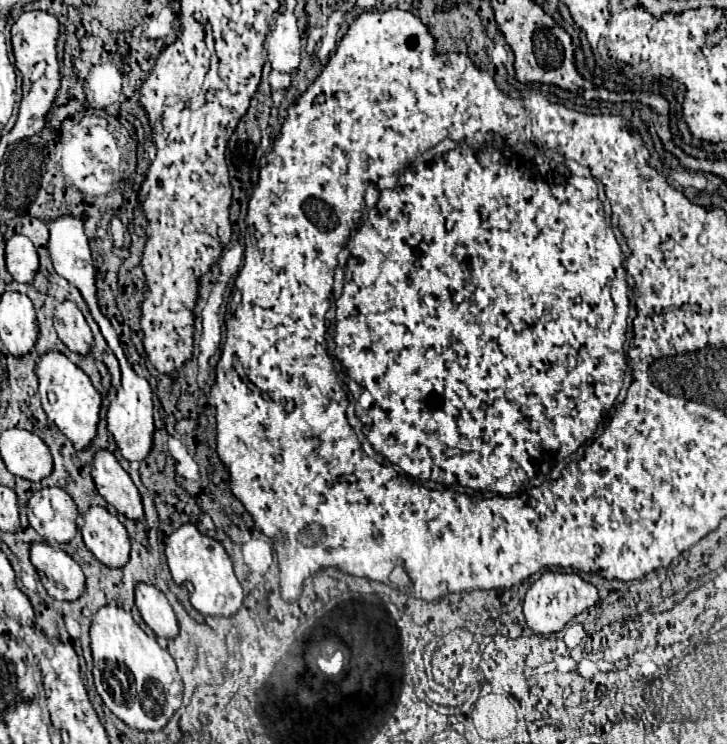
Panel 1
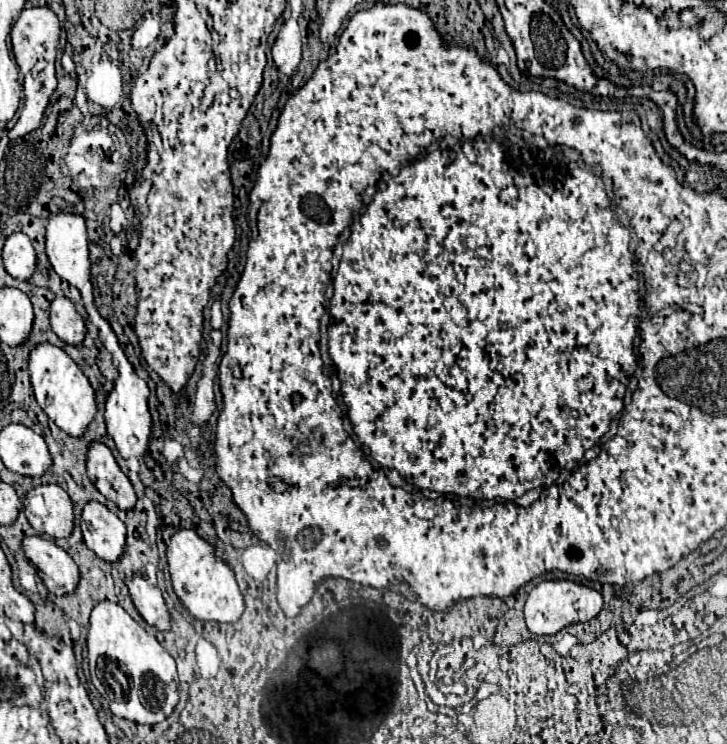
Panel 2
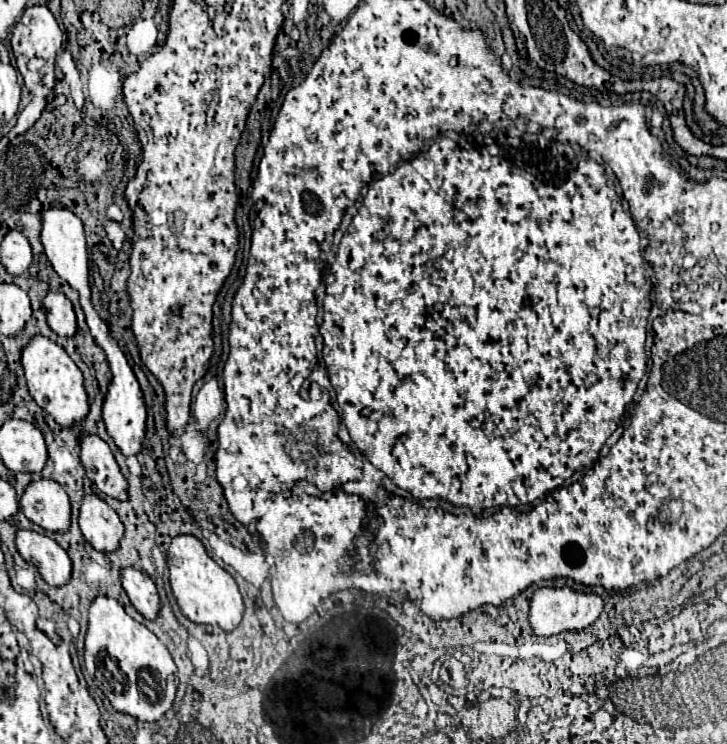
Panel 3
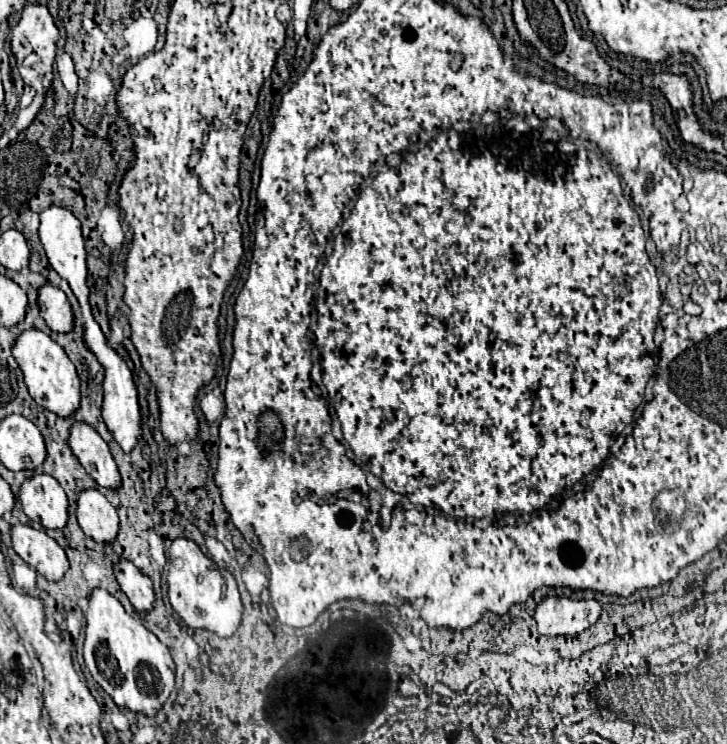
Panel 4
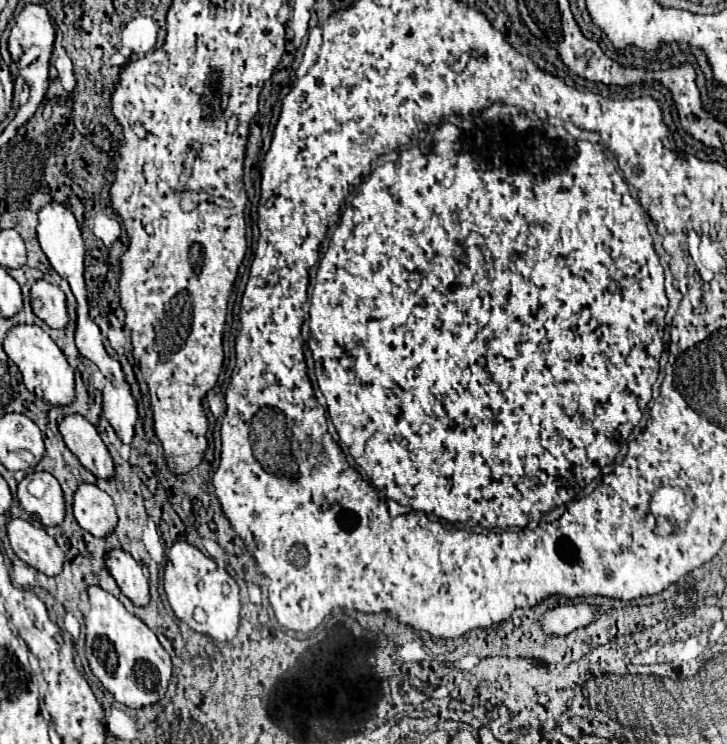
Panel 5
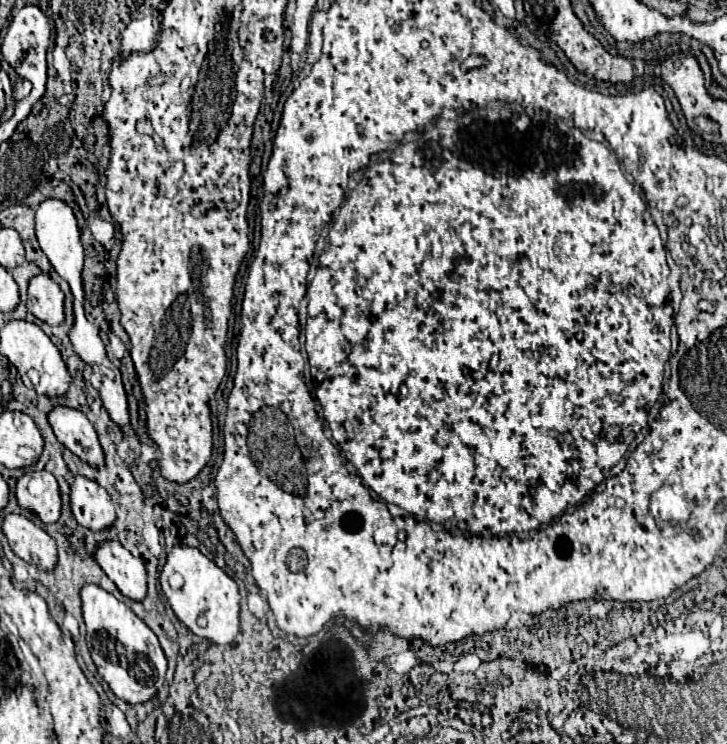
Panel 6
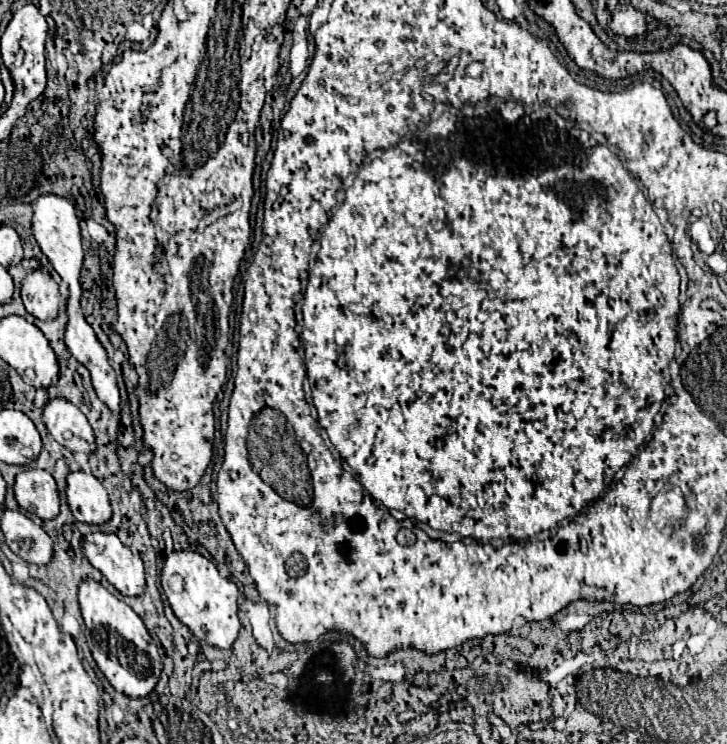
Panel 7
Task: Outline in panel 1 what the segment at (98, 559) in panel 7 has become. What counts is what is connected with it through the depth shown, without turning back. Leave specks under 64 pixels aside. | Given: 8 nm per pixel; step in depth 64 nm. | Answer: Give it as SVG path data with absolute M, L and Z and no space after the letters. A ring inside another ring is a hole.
M138 584L136 586L136 606L144 622L154 630L156 636L176 638L180 632L176 612L172 610L168 598L154 586Z

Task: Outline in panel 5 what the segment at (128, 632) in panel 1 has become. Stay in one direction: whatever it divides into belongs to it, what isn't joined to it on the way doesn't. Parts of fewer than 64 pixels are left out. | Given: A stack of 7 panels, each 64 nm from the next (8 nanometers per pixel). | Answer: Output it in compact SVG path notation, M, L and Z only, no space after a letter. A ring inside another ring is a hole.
M90 586L90 612L86 620L86 658L92 674L128 708L144 708L160 702L172 676L170 654L162 648L156 634L136 616L128 614L120 600L100 586Z

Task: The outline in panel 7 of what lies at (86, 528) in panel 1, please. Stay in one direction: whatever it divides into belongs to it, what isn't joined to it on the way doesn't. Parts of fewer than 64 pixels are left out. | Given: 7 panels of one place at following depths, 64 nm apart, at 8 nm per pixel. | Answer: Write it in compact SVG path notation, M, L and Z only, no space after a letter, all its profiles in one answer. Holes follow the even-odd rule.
M72 472L66 482L68 504L78 522L100 526L112 518L108 494L92 474Z

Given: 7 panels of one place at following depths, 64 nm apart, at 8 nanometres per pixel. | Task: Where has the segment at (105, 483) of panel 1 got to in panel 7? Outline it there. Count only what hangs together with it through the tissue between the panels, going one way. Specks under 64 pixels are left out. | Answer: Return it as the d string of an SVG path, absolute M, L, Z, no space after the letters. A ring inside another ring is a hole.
M62 398L48 400L42 416L54 440L60 442L64 448L72 452L84 452L84 454L96 452L92 426L74 404Z

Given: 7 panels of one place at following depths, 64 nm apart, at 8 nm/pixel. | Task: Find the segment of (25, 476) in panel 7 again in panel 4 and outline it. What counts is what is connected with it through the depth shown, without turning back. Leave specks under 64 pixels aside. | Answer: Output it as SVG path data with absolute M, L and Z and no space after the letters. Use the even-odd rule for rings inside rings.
M36 474L22 484L20 504L30 520L40 520L44 528L62 530L68 522L68 498L58 480Z

